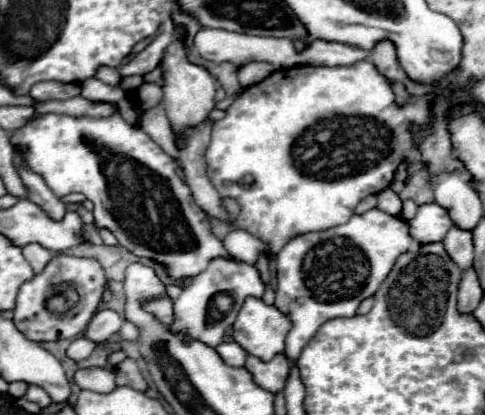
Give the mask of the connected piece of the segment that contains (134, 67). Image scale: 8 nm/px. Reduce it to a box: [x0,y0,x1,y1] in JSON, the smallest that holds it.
[118,32,174,76]

